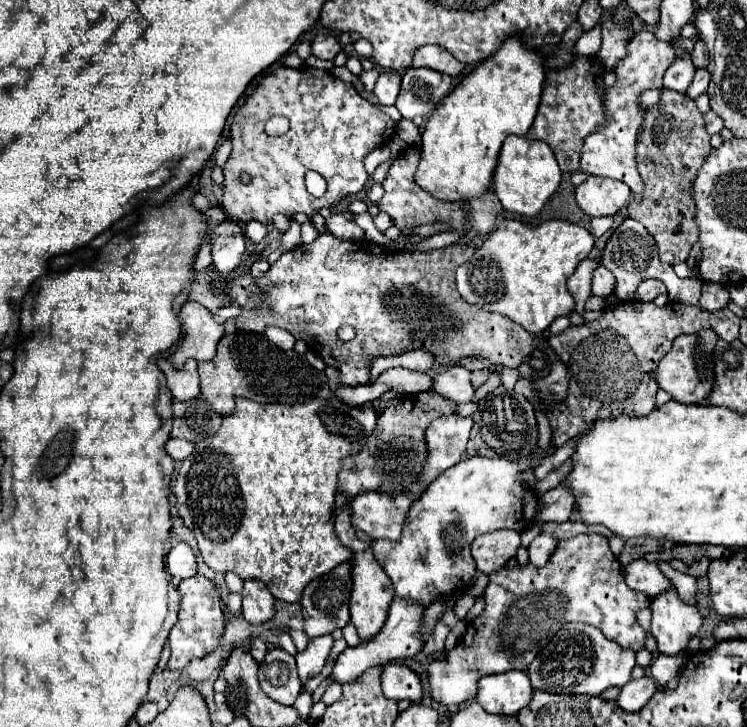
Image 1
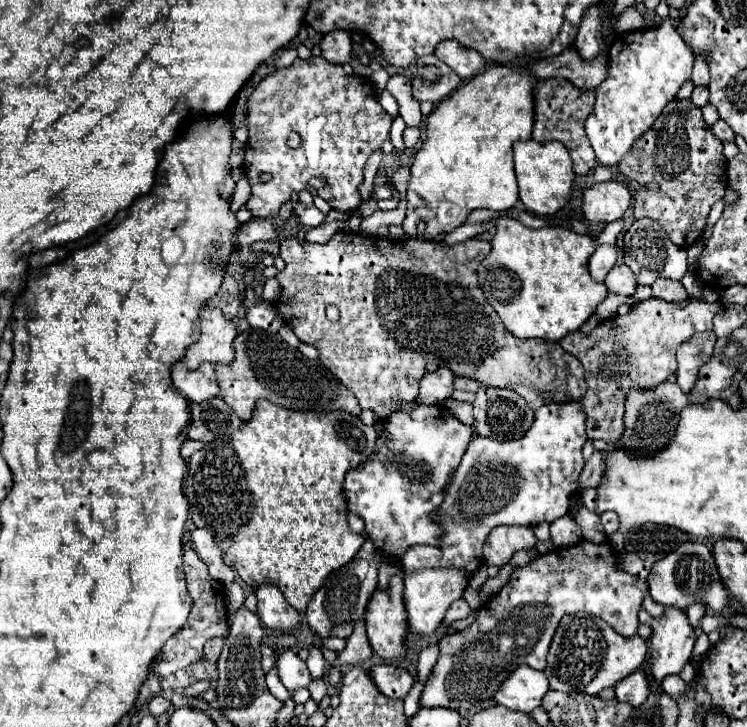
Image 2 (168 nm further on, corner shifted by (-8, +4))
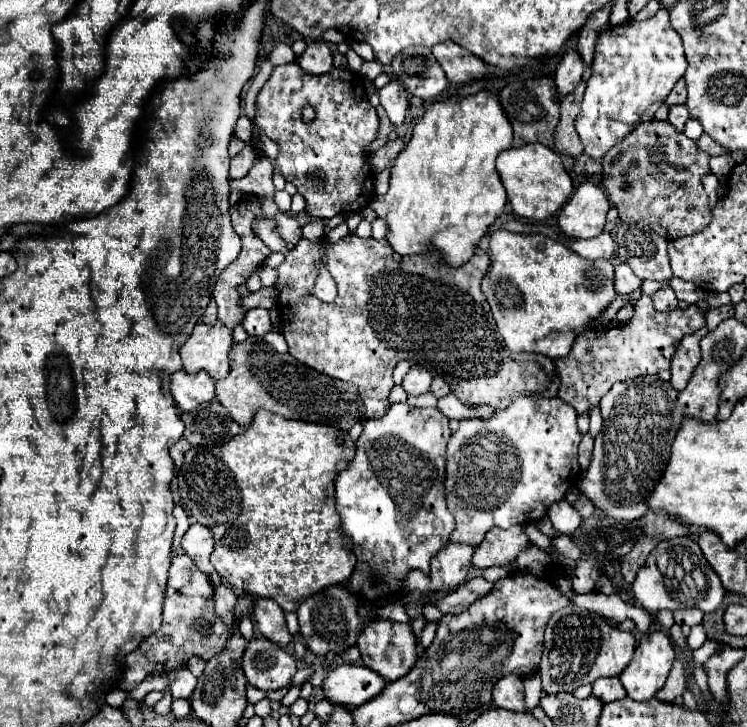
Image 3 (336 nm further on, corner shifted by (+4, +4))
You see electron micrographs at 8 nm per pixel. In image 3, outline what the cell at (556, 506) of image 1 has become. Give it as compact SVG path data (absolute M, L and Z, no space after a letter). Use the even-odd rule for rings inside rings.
M590 433L582 435L582 443L580 443L580 467L582 467L582 471L586 471L588 465L590 465L592 445L594 445L594 439L590 437Z

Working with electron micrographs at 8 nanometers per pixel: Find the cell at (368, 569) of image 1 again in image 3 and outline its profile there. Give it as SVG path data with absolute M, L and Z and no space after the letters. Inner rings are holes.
M384 619L372 621L360 633L358 649L360 649L364 665L376 671L386 681L396 681L404 677L416 663L416 637L412 633L410 623L394 623L394 621L384 621Z

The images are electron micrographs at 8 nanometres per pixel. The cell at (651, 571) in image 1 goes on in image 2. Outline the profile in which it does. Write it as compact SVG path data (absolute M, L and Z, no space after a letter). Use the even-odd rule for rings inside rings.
M688 541L680 545L678 551L668 553L662 561L656 561L648 575L648 587L656 603L676 605L680 609L686 609L690 603L700 601L712 607L714 611L720 611L728 599L728 593L720 581L710 547L706 547L706 543L696 543L696 541Z

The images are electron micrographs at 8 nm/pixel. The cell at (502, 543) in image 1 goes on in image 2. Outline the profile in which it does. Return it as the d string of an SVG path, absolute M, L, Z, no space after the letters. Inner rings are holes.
M496 527L484 543L484 565L504 567L516 551L532 549L536 541L532 527Z

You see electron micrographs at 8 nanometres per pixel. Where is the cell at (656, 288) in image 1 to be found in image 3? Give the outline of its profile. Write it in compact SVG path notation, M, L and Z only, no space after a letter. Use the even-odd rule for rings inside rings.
M664 287L664 289L658 289L654 295L652 295L652 301L654 301L654 307L658 311L672 311L678 307L678 299L674 295L674 291L670 287Z

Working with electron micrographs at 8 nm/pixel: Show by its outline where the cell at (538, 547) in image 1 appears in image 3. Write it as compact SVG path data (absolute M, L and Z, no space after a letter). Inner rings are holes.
M564 499L560 505L550 505L548 517L560 535L572 535L580 527L580 513Z

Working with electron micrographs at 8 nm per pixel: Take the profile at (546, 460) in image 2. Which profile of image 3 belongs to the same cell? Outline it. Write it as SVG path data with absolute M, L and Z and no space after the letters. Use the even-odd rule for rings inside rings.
M518 397L506 409L488 419L464 419L460 429L450 437L446 453L446 501L450 513L456 517L456 531L452 541L478 545L492 527L508 529L516 523L534 523L542 519L548 507L564 499L570 481L580 473L578 445L580 431L576 427L576 411L560 401L544 397Z

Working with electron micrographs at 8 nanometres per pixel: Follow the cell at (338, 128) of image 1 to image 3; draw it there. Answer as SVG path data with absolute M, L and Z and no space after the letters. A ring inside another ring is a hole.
M288 63L274 67L270 79L262 87L256 99L256 117L254 125L258 125L272 141L278 143L278 167L286 181L292 181L298 193L306 199L306 213L318 219L332 219L338 213L358 213L368 207L374 199L372 185L372 167L368 163L368 145L376 139L378 133L378 115L376 109L368 103L364 83L358 81L350 69L334 67L324 75L310 75L300 69L298 63ZM312 105L316 109L316 117L310 123L302 121L302 107Z

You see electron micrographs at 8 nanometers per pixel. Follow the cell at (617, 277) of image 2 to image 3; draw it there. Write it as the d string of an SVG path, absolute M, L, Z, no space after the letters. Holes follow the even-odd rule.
M620 263L616 267L616 293L630 295L636 289L640 289L640 285L642 285L642 279L638 279L626 263Z

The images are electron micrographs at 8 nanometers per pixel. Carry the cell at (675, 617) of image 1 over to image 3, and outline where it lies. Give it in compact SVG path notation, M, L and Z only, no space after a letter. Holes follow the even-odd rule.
M654 631L642 635L628 669L620 673L626 695L636 701L652 699L664 687L674 657L672 641L664 633Z

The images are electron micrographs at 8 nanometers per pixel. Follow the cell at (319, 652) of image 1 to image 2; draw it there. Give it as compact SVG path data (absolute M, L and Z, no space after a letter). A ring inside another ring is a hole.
M282 649L278 657L278 673L280 681L288 691L296 691L298 687L308 687L312 683L310 671L306 663L292 651L292 649Z

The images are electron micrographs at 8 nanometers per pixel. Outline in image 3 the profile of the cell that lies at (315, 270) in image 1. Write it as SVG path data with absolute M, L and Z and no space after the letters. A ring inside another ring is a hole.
M258 217L258 219L254 221L254 233L256 233L272 251L282 251L282 253L286 255L284 263L278 267L278 279L276 279L278 307L276 307L276 309L278 309L278 313L280 313L280 331L282 331L282 335L286 337L288 353L290 353L294 359L298 359L300 363L304 363L304 365L308 365L308 367L312 367L312 369L316 369L316 371L328 375L328 377L336 377L336 379L340 379L340 381L350 381L350 383L354 383L354 385L358 387L362 399L364 399L364 409L366 409L366 417L368 417L368 419L380 417L380 415L390 407L390 403L388 403L388 393L390 393L390 389L392 389L392 385L394 385L394 383L392 383L392 369L394 369L396 363L400 363L402 359L406 359L406 361L410 361L410 363L416 363L416 365L424 365L434 377L442 377L442 379L450 385L450 391L456 393L456 397L458 397L460 401L464 401L464 405L472 405L472 407L490 405L494 411L500 411L500 409L508 407L508 403L510 403L512 399L520 397L520 395L556 397L560 379L558 379L556 373L554 373L554 361L548 359L548 357L544 357L544 355L538 355L538 353L512 353L512 351L504 345L504 341L502 341L502 337L500 337L500 333L498 333L498 329L496 329L496 323L494 323L494 319L492 319L490 305L486 303L484 293L480 291L480 281L482 281L482 277L484 277L484 273L488 271L488 265L490 265L490 257L488 257L488 253L486 253L484 249L478 247L476 253L474 253L474 257L472 257L466 265L462 265L462 267L458 267L458 269L452 269L452 267L448 267L448 265L444 265L444 263L440 261L440 255L438 255L438 253L404 255L404 257L402 257L402 255L398 255L398 253L392 251L390 243L388 243L386 239L380 239L380 241L376 241L376 239L372 239L372 237L370 237L370 239L360 239L360 237L356 237L356 235L352 235L352 233L348 233L346 237L342 237L338 243L326 245L326 249L324 249L324 245L322 245L322 241L320 241L320 243L310 243L308 239L302 239L302 243L298 243L298 247L294 247L294 249L290 251L290 249L286 249L286 243L284 243L282 237L278 235L276 223L270 221L270 219L266 219L266 217ZM324 253L326 253L326 267L330 269L330 275L334 277L334 281L336 281L336 285L338 285L338 295L336 295L336 301L332 301L332 303L324 303L324 301L320 301L320 299L316 299L316 297L312 295L312 287L314 287L314 281L316 281L316 277L318 277L318 271L320 271L320 263L322 263L322 255L324 255Z

